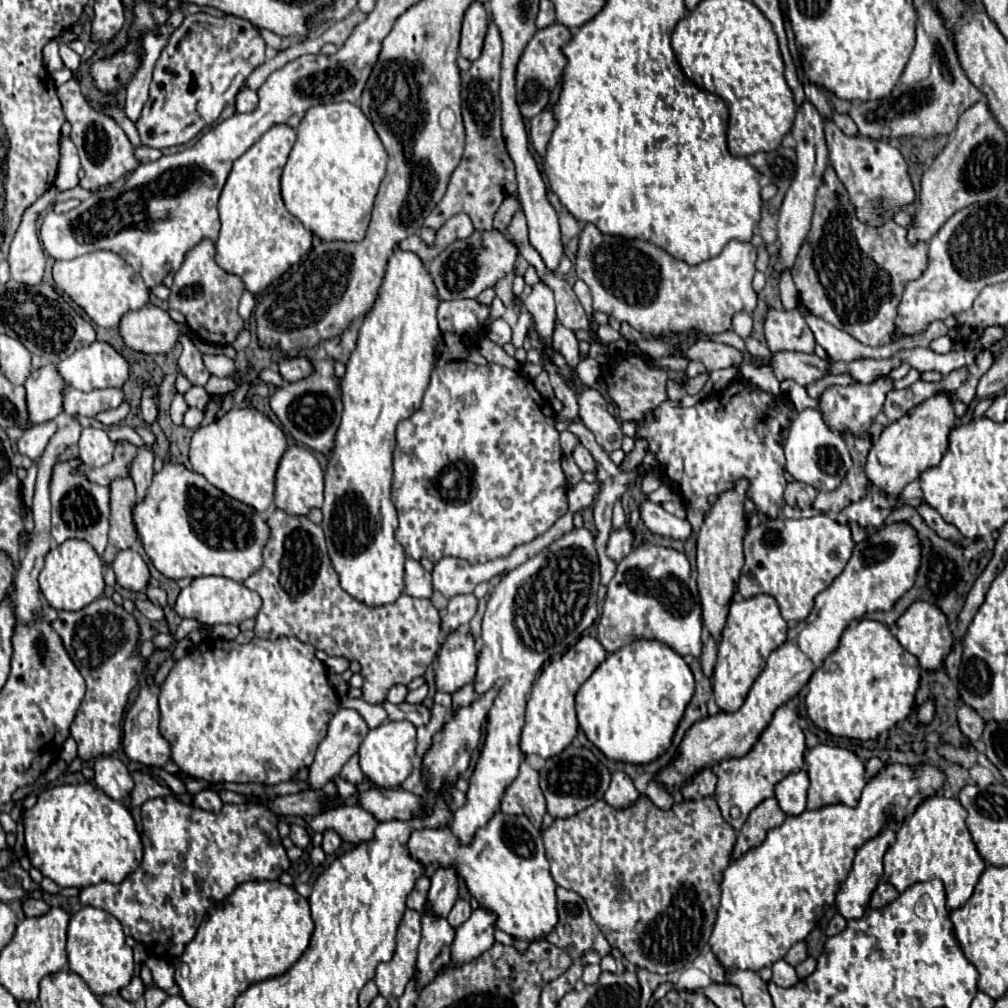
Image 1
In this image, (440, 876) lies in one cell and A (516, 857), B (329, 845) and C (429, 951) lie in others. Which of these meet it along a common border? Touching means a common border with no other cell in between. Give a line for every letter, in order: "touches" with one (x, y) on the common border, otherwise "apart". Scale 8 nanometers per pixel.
A: touches (447, 866)
B: apart
C: touches (434, 912)

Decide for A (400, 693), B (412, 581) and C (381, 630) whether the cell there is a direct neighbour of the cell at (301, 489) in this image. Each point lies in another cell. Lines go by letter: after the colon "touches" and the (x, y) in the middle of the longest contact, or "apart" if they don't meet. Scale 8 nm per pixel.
A: apart
B: apart
C: touches (290, 513)

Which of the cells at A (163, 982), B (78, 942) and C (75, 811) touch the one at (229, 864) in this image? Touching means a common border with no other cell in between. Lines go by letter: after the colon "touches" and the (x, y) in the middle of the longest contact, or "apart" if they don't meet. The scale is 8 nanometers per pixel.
A: touches (164, 958)
B: touches (109, 913)
C: touches (127, 874)

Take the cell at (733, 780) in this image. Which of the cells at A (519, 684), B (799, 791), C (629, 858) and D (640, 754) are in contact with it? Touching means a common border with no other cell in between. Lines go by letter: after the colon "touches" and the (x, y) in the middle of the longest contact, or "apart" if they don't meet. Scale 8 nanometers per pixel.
A: apart
B: touches (783, 778)
C: touches (721, 815)
D: apart

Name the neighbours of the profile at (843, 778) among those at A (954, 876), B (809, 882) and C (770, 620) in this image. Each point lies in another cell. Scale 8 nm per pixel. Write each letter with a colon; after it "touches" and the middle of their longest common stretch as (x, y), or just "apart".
A: apart
B: touches (841, 803)
C: apart

